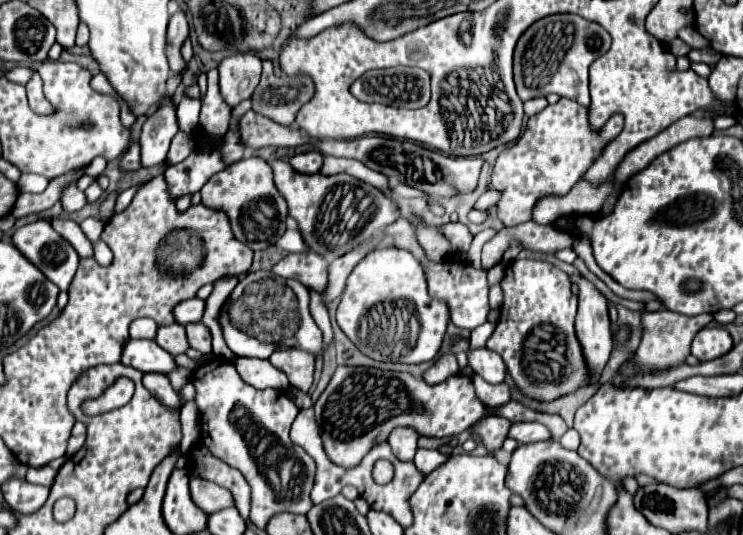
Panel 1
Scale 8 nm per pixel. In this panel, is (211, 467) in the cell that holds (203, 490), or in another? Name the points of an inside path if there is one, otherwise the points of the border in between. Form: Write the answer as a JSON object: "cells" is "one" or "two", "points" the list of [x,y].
{"cells":"two","points":[[198,475],[203,479],[215,482],[218,486],[223,486],[225,489],[228,489],[229,493],[232,493],[233,507]]}

